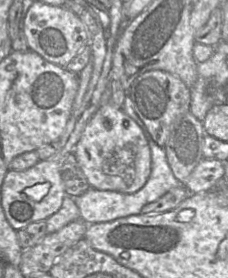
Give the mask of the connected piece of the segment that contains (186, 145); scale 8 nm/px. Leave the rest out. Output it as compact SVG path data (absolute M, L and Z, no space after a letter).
M190 111L178 117L163 147L174 176L185 183L197 164L204 158L203 140L206 135L203 122Z

